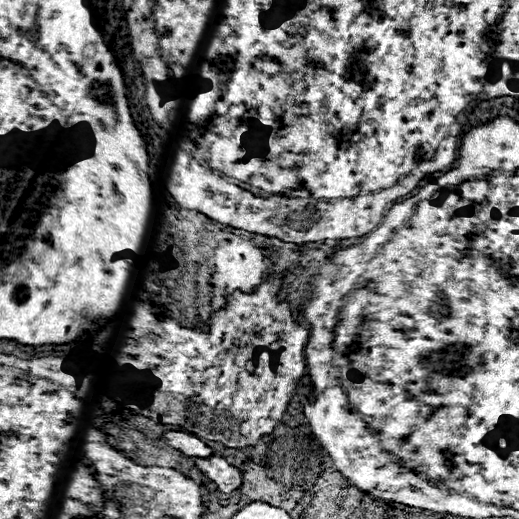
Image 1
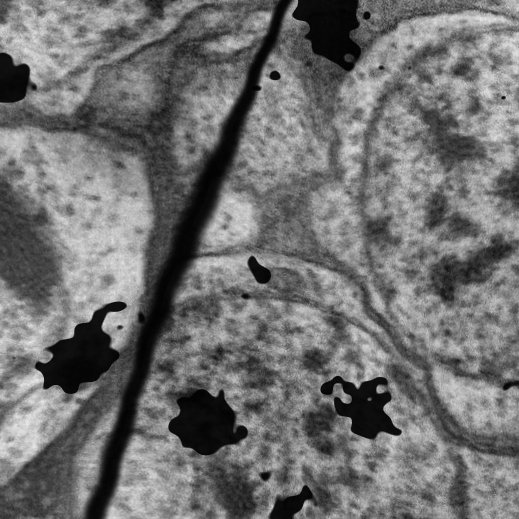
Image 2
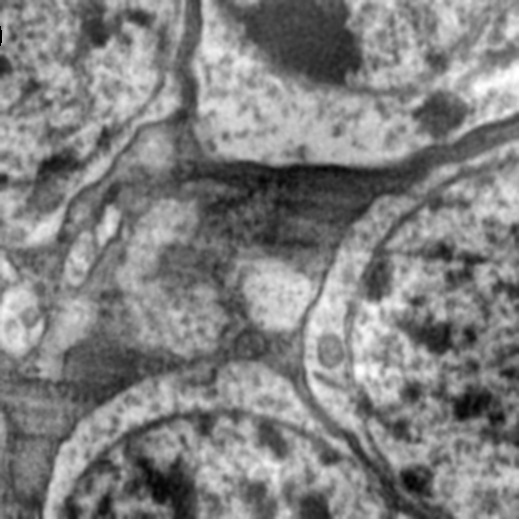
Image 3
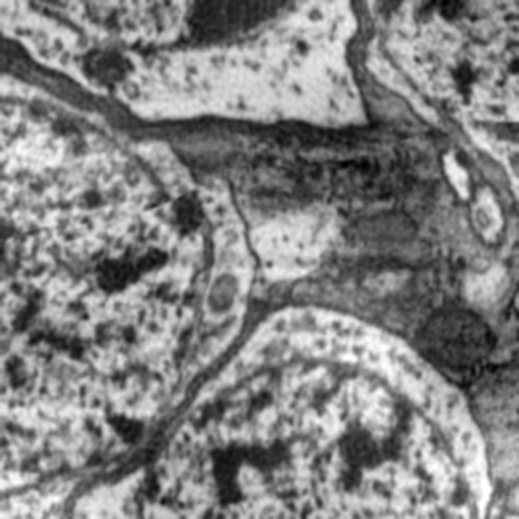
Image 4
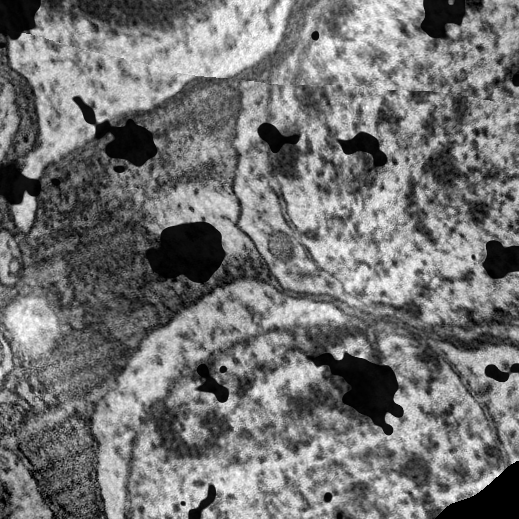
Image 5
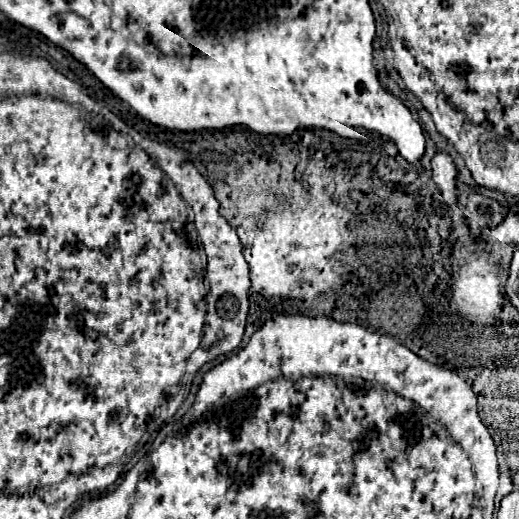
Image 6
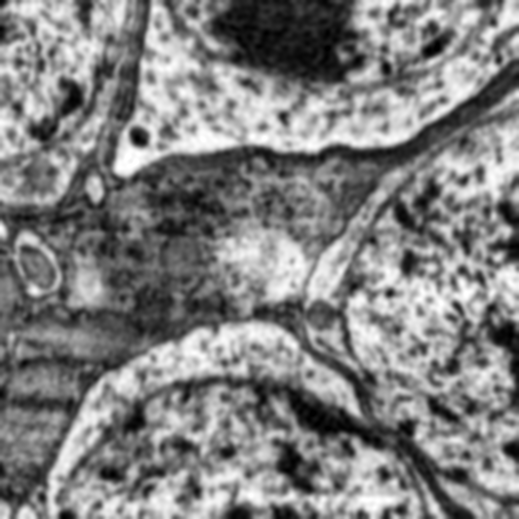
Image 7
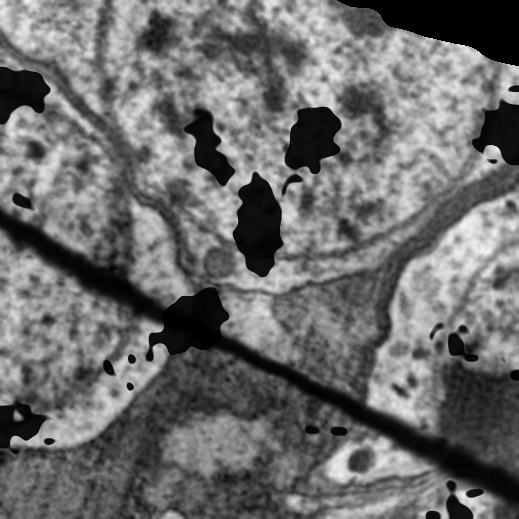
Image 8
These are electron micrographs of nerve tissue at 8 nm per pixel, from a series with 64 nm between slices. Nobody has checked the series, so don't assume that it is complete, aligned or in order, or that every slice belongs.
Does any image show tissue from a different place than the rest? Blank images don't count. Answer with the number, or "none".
none

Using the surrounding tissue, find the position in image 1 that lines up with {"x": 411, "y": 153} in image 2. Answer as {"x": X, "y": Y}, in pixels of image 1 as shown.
{"x": 390, "y": 355}

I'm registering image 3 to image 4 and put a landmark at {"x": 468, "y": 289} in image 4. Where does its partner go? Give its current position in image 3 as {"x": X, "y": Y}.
{"x": 93, "y": 318}

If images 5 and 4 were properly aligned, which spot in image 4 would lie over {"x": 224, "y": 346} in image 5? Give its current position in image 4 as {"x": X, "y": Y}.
{"x": 323, "y": 356}

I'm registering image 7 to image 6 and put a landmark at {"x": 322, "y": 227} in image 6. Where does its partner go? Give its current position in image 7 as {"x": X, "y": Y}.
{"x": 240, "y": 242}

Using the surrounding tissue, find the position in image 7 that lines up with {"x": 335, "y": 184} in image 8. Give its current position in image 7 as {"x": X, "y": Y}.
{"x": 437, "y": 239}

